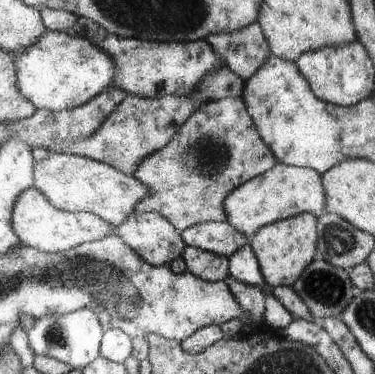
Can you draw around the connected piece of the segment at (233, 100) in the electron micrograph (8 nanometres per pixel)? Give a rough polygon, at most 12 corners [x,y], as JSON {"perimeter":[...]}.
{"perimeter":[[245,99],[202,103],[134,176],[179,231],[277,163]]}

